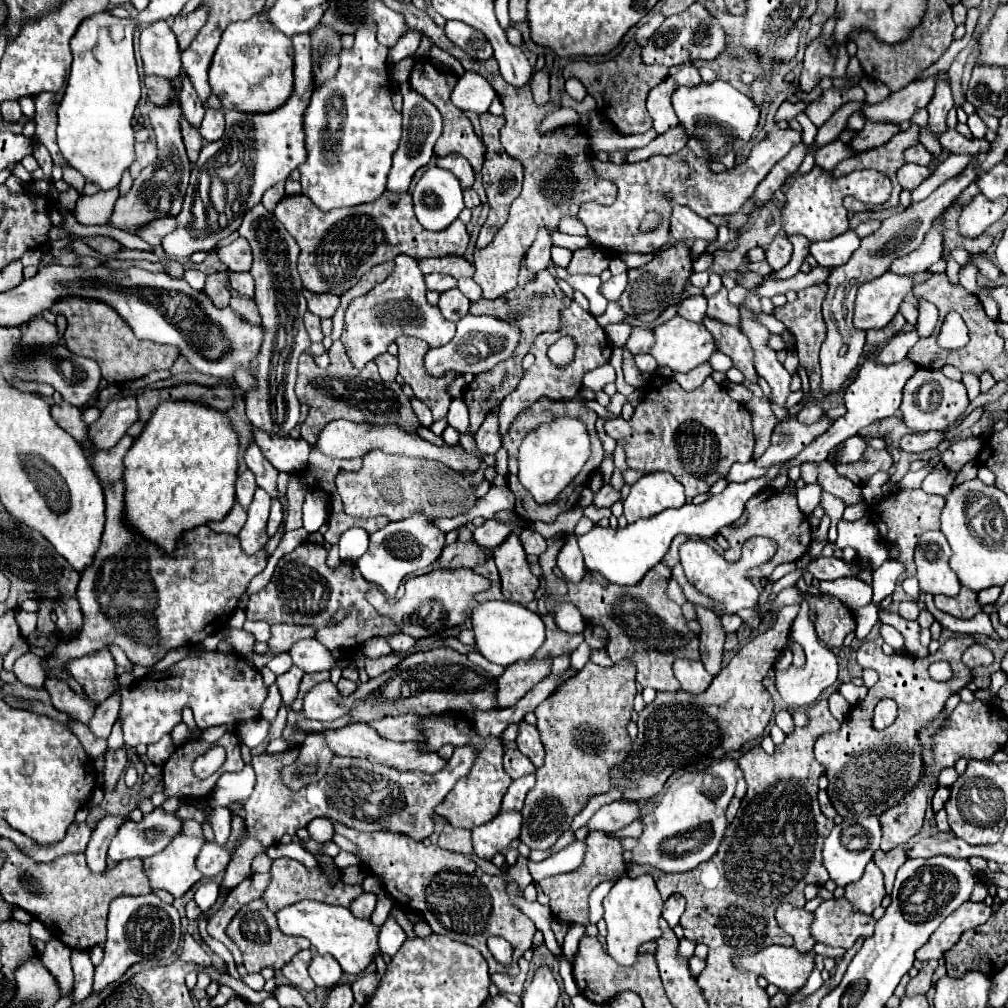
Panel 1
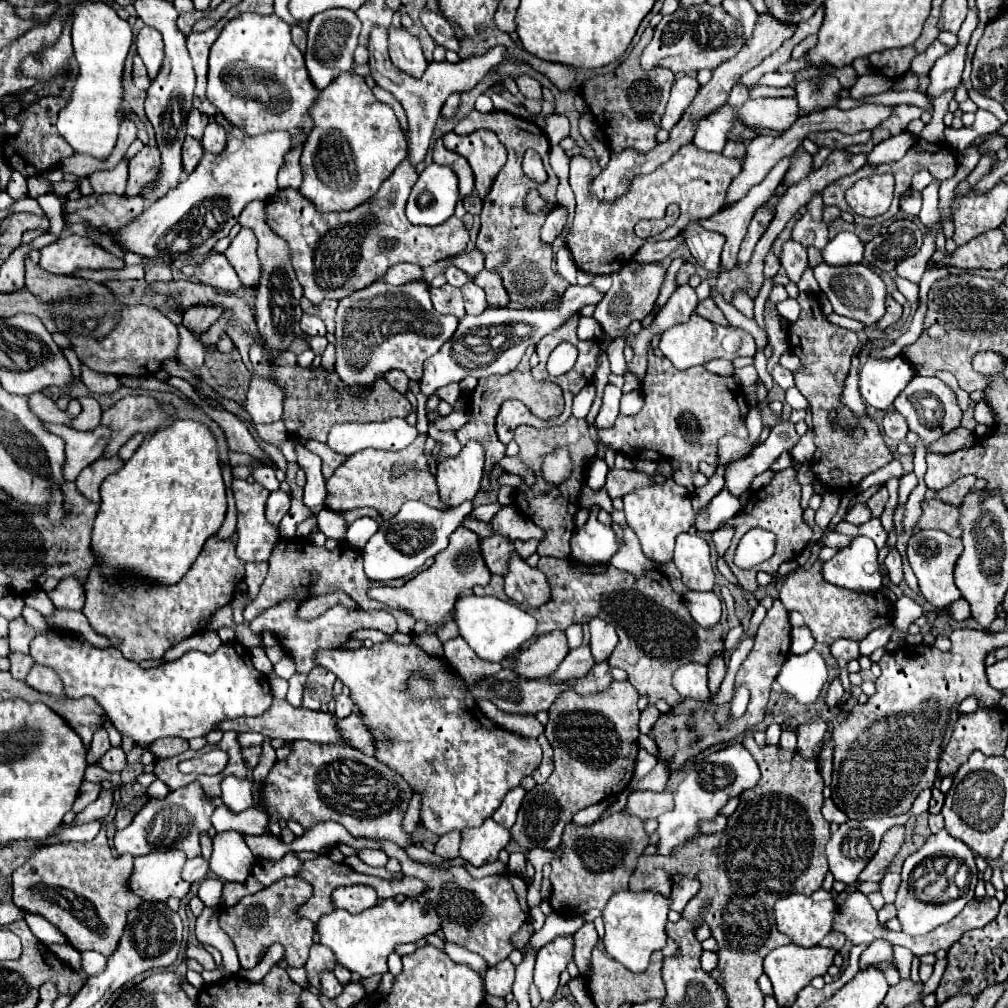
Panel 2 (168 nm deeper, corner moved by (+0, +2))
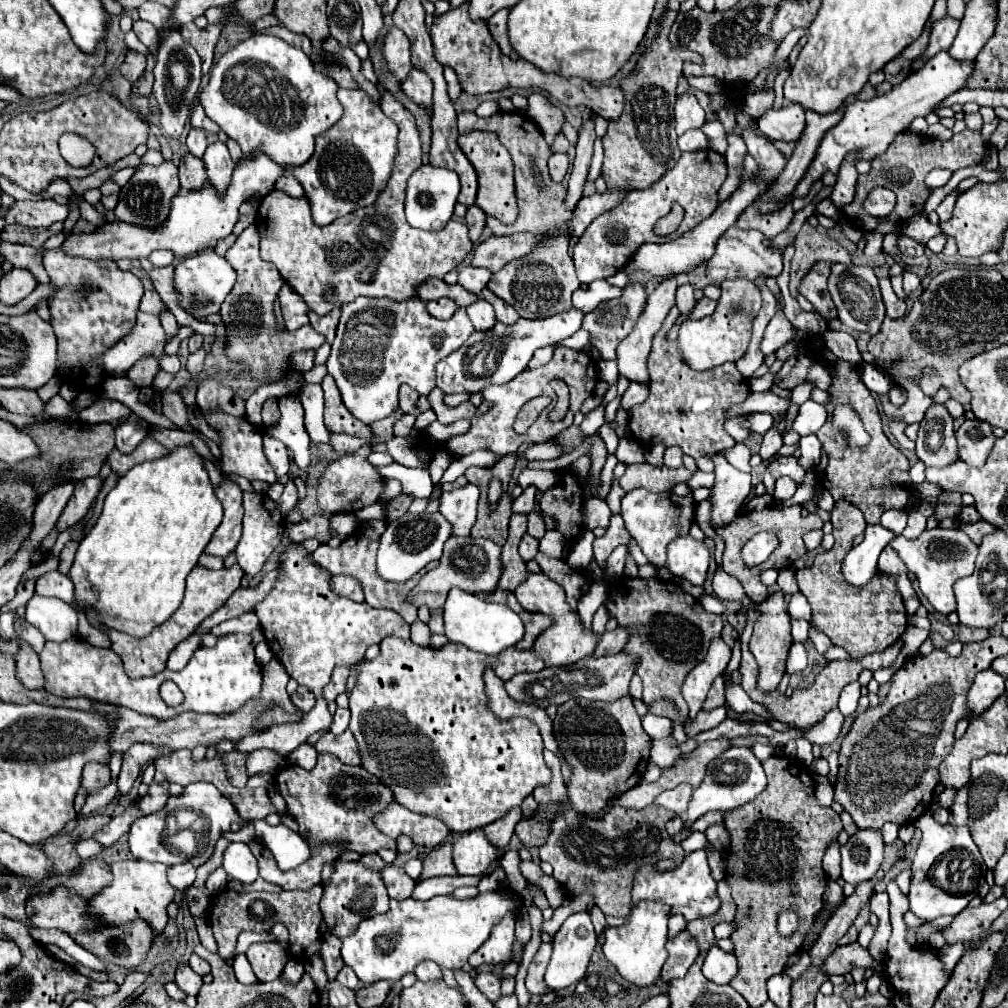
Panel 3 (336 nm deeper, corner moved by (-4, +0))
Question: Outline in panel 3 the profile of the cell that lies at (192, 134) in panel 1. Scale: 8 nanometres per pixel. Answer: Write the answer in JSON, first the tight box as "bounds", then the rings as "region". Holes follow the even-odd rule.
{"bounds":[179,154,207,190],"region":[[[185,154],[179,164],[179,180],[181,190],[195,190],[195,186],[203,186],[203,182],[207,180],[203,160],[193,154]]]}

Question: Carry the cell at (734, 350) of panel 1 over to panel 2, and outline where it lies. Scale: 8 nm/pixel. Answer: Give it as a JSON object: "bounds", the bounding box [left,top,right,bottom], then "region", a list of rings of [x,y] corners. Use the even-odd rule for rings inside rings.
{"bounds":[695,298,727,324],"region":[[[711,298],[701,300],[701,302],[697,304],[697,308],[695,308],[695,314],[703,316],[703,318],[715,322],[715,324],[727,324],[727,318],[723,316],[723,312],[717,308],[717,304],[715,304]]]}

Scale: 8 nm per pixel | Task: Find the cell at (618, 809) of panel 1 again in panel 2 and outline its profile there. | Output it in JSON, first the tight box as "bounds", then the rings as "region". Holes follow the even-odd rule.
{"bounds":[625,790,673,820],"region":[[[637,790],[629,796],[625,812],[639,816],[641,820],[647,820],[647,818],[657,818],[663,812],[671,810],[671,804],[673,804],[673,792],[671,790],[665,790],[665,792]]]}

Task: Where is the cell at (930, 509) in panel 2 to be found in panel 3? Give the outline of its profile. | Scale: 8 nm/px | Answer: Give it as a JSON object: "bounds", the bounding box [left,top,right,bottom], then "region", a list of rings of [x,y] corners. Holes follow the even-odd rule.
{"bounds":[959,520,995,544],"region":[[[979,520],[979,522],[961,522],[959,524],[959,528],[977,544],[981,538],[983,538],[983,534],[991,534],[991,532],[995,532],[995,528],[989,524],[989,522],[983,522],[983,520]]]}

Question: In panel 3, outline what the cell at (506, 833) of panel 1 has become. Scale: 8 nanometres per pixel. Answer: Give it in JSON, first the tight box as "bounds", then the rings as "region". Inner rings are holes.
{"bounds":[453,828,503,874],"region":[[[481,828],[465,832],[453,844],[453,858],[459,874],[483,874],[495,860],[503,856],[503,848],[495,846]]]}

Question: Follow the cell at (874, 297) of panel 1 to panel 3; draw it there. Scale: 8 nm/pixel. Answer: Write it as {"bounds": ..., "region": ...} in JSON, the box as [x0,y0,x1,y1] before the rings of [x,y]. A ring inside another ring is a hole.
{"bounds":[827,264,885,334],"region":[[[833,264],[831,266],[831,274],[827,278],[827,286],[829,286],[829,294],[837,306],[837,318],[859,332],[867,332],[867,334],[877,334],[879,326],[885,318],[885,304],[881,298],[881,290],[879,290],[879,278],[875,276],[873,268],[869,266],[845,266],[845,264]]]}

